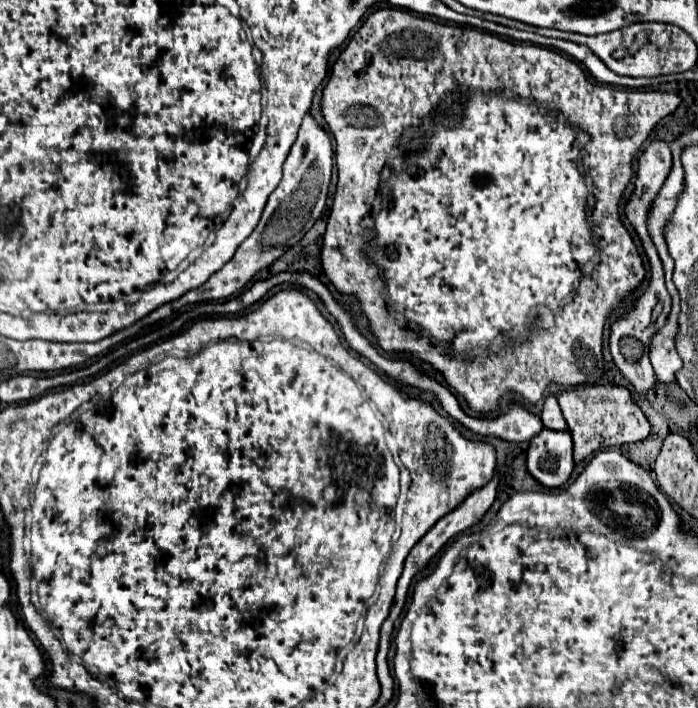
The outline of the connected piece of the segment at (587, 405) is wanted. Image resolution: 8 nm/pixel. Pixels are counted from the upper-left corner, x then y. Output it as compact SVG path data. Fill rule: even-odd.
M584 385L558 395L562 415L574 441L574 461L582 463L588 455L606 447L642 441L650 435L650 423L622 385Z

